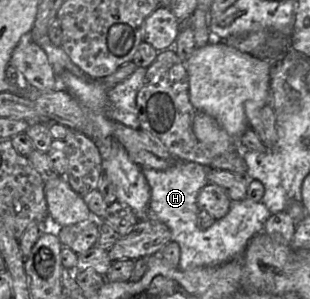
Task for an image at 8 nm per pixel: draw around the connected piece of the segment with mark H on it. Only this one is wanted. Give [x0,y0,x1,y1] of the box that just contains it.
[142,159,271,271]

